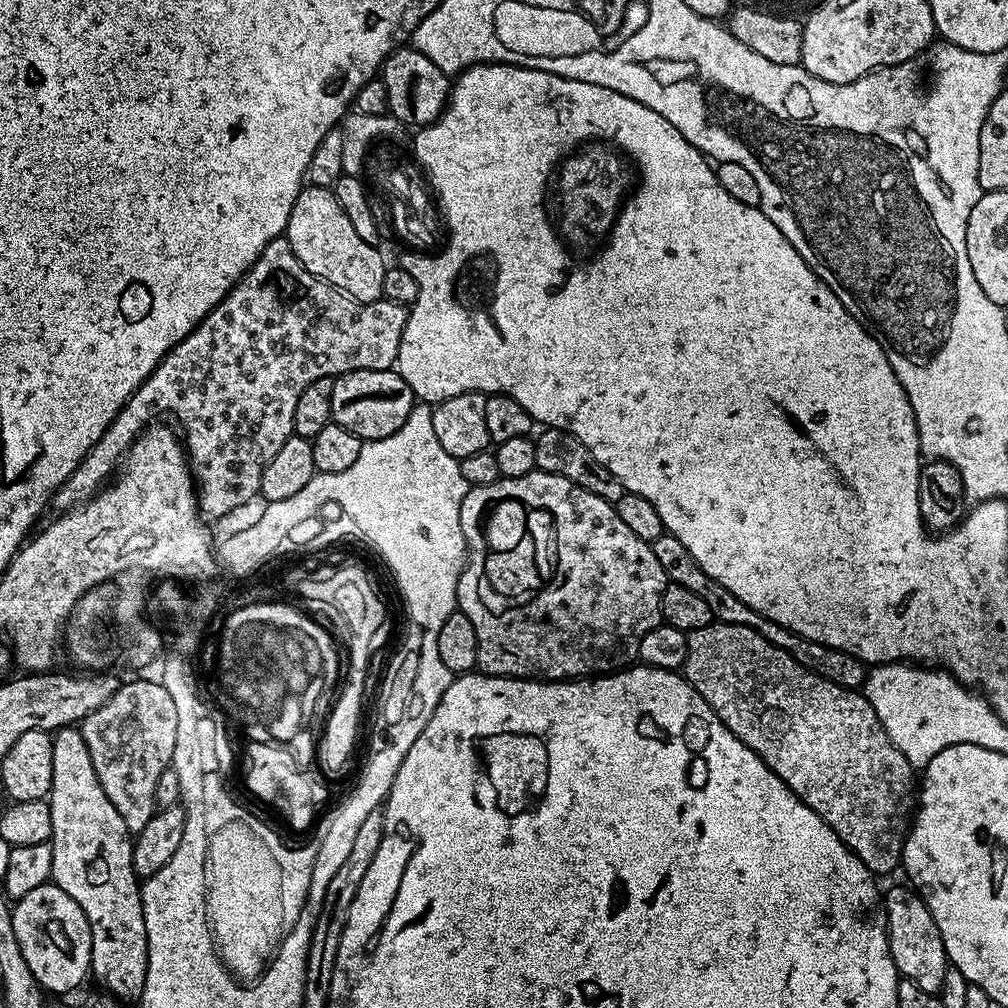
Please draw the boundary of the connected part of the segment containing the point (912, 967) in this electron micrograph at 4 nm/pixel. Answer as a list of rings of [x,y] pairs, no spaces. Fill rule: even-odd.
[[[903,887],[892,888],[882,896],[894,966],[901,977],[914,982],[914,986],[927,992],[939,993],[950,966],[946,946],[942,946],[942,934],[938,934],[938,926],[934,926],[934,918],[921,896],[917,896],[911,887]]]

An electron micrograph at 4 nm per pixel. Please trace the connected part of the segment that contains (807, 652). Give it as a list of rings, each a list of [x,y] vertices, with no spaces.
[[[665,534],[651,541],[651,545],[654,550],[654,558],[658,558],[658,563],[661,564],[662,570],[671,583],[686,586],[686,590],[698,594],[698,598],[706,598],[706,606],[710,606],[713,621],[758,628],[762,638],[774,642],[774,646],[778,646],[782,650],[786,650],[794,659],[802,662],[802,666],[814,670],[814,674],[843,688],[856,690],[863,685],[866,665],[864,661],[854,658],[854,654],[846,654],[842,650],[834,650],[830,646],[822,646],[818,642],[804,640],[798,634],[762,618],[762,614],[750,610],[750,606],[746,606],[746,602],[738,602],[738,598],[734,598],[734,594],[730,594],[730,590],[726,590],[726,586],[718,586],[718,582],[714,582],[714,578],[710,578],[706,574],[706,570],[702,570],[702,566],[698,566],[698,562],[694,562],[694,558],[690,558],[690,550],[686,550],[686,546],[682,546],[682,542],[678,542],[678,538]]]

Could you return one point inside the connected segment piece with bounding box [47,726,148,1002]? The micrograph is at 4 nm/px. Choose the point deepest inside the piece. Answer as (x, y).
(92, 847)

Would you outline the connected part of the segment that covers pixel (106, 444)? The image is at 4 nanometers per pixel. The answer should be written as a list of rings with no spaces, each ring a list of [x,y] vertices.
[[[287,239],[272,240],[270,246],[266,246],[266,250],[262,250],[262,254],[254,262],[252,269],[229,290],[228,296],[222,298],[222,302],[218,302],[218,306],[214,306],[214,310],[210,310],[210,314],[206,314],[206,318],[202,318],[202,322],[190,335],[182,338],[182,342],[174,345],[164,355],[159,366],[150,374],[150,378],[146,378],[146,382],[142,382],[142,386],[138,390],[134,390],[134,394],[126,402],[126,406],[122,406],[122,410],[116,415],[114,422],[110,422],[106,434],[102,434],[102,438],[98,438],[98,442],[88,451],[86,458],[82,458],[78,470],[74,470],[74,474],[70,474],[68,481],[56,491],[55,507],[72,508],[75,504],[90,499],[103,486],[104,479],[115,470],[120,455],[131,446],[132,439],[143,430],[144,424],[148,424],[151,420],[156,420],[159,416],[164,416],[169,412],[180,423],[180,428],[184,431],[184,444],[188,447],[189,458],[192,459],[192,472],[196,475],[197,482],[200,483],[201,514],[209,516],[212,520],[220,520],[223,516],[238,511],[243,504],[248,504],[252,499],[257,499],[260,496],[262,470],[266,466],[270,466],[270,458],[274,458],[274,454],[278,454],[278,450],[282,450],[282,445],[294,435],[292,430],[294,406],[298,406],[298,397],[302,395],[302,390],[306,390],[306,386],[310,386],[310,382],[323,376],[335,378],[342,375],[343,372],[353,372],[354,370],[391,369],[398,358],[398,346],[402,342],[402,330],[406,330],[408,314],[409,309],[398,302],[390,302],[381,298],[369,304],[363,304],[361,300],[352,299],[351,296],[341,292],[332,284],[310,274],[310,270],[306,270],[302,266],[302,262],[298,262],[298,258],[292,252],[292,247],[288,244]]]

